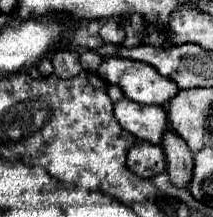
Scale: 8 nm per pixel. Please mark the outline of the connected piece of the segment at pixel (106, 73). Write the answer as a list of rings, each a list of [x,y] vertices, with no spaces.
[[[110,57],[104,59],[98,75],[108,83],[120,85],[124,95],[140,105],[168,105],[170,97],[176,97],[178,93],[178,85],[174,85],[174,81],[162,77],[142,61]]]

